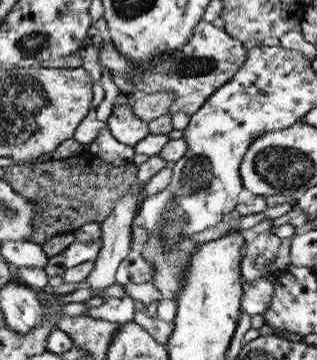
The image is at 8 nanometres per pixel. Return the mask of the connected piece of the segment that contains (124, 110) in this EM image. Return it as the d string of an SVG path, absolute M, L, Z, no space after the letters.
M118 104L112 108L106 125L114 138L125 145L134 147L138 141L149 133L149 122L140 119L134 112L133 106Z

